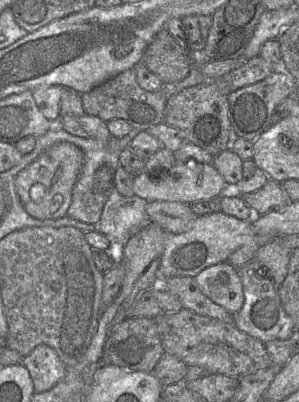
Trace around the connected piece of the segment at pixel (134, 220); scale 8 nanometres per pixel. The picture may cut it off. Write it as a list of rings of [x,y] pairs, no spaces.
[[[114,186],[109,189],[108,200],[95,230],[110,239],[110,247],[105,251],[111,256],[114,265],[121,263],[128,240],[150,223],[146,213],[147,204],[146,200],[136,195],[122,196]]]

